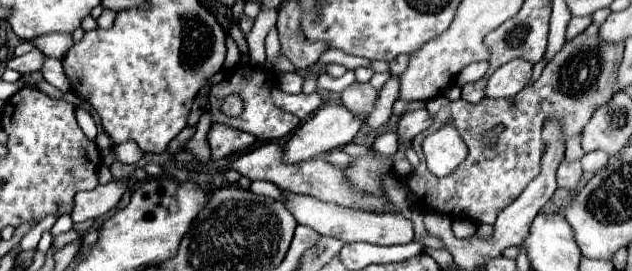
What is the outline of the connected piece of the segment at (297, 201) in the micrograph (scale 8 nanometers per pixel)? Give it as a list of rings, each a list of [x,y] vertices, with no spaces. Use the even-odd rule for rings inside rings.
[[[289,194],[289,210],[299,224],[305,224],[325,236],[337,236],[339,240],[347,244],[369,242],[369,244],[381,244],[381,246],[395,246],[395,244],[413,242],[413,224],[397,212],[375,214],[365,210],[353,210],[353,208],[343,208],[339,204],[325,204],[325,202],[313,200],[311,196],[299,196],[299,194]]]

